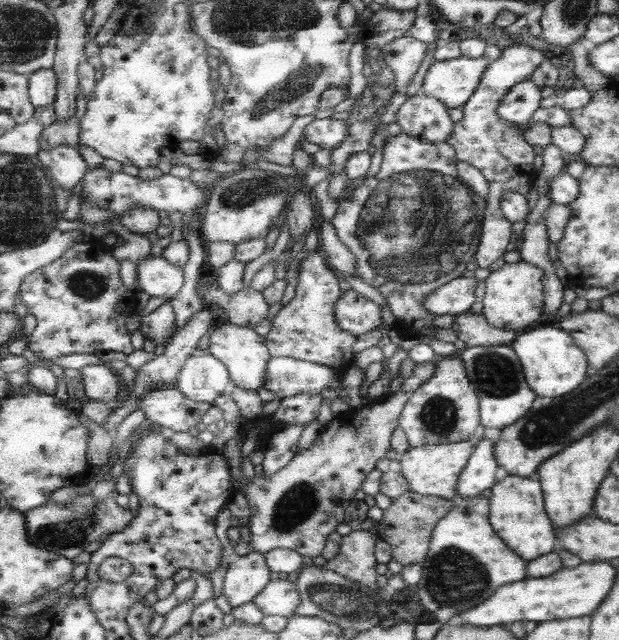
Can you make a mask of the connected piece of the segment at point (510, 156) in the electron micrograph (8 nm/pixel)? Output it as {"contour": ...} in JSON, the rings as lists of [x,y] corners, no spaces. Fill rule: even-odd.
{"contour":[[[521,42],[500,50],[499,56],[487,64],[479,79],[479,86],[473,96],[463,106],[463,118],[455,123],[451,136],[446,140],[455,148],[458,160],[471,164],[487,182],[485,214],[482,216],[482,236],[479,252],[471,257],[478,268],[496,266],[509,247],[511,222],[502,215],[501,199],[505,192],[515,192],[525,197],[537,176],[533,167],[534,150],[527,144],[518,130],[518,125],[507,122],[498,116],[497,108],[501,98],[514,86],[529,78],[533,70],[544,60],[543,54]]]}

